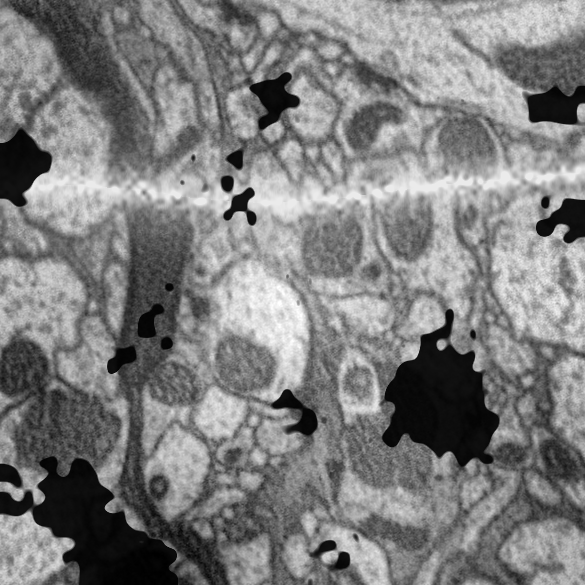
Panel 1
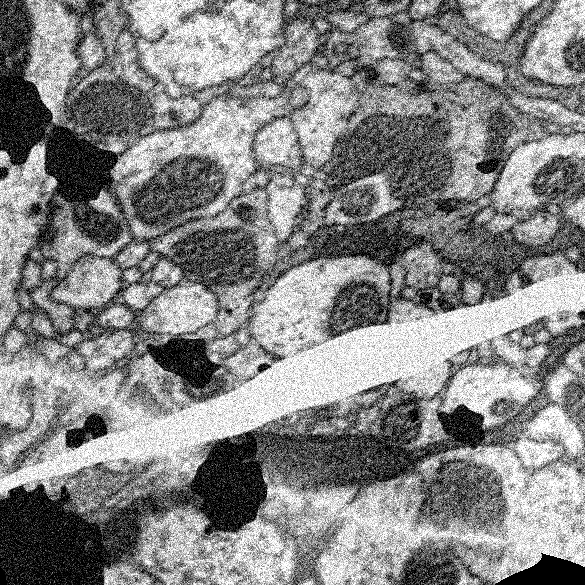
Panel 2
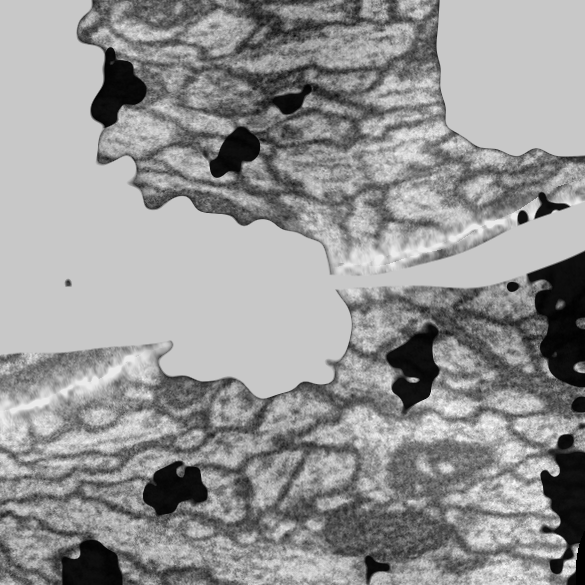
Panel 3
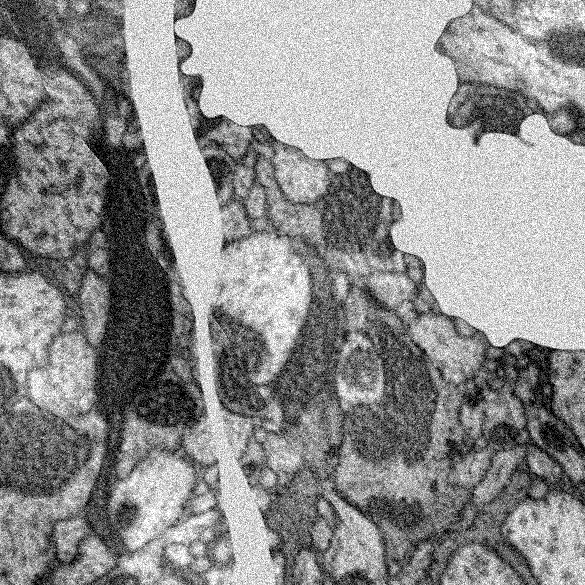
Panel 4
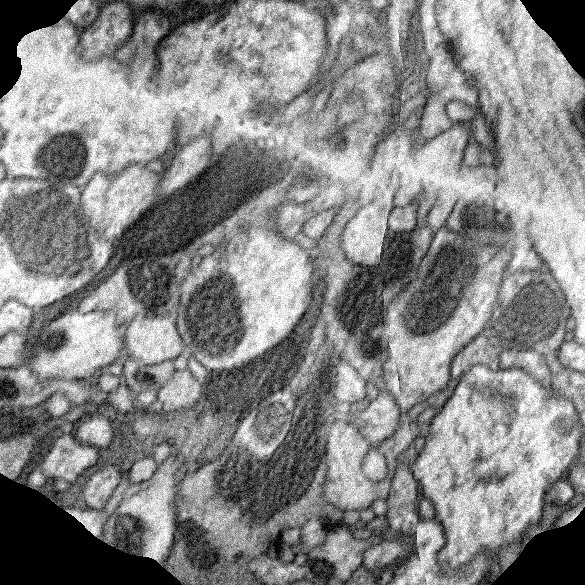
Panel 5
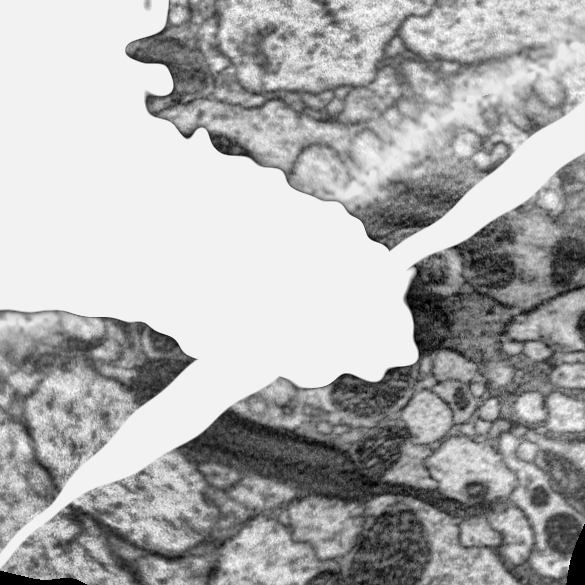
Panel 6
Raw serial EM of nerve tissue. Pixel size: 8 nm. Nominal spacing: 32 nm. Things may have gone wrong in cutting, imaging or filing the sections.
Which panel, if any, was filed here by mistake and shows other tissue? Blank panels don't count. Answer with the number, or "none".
3

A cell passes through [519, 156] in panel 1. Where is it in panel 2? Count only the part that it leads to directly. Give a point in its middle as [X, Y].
[91, 50]

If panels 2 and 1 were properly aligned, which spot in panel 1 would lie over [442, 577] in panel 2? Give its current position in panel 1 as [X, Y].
[13, 379]

